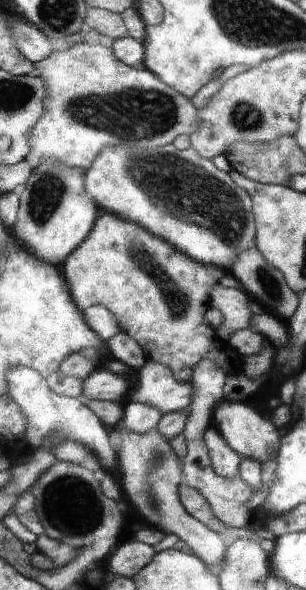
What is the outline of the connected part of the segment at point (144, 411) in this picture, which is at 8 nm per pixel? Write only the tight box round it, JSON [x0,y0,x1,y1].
[116,402,167,434]

